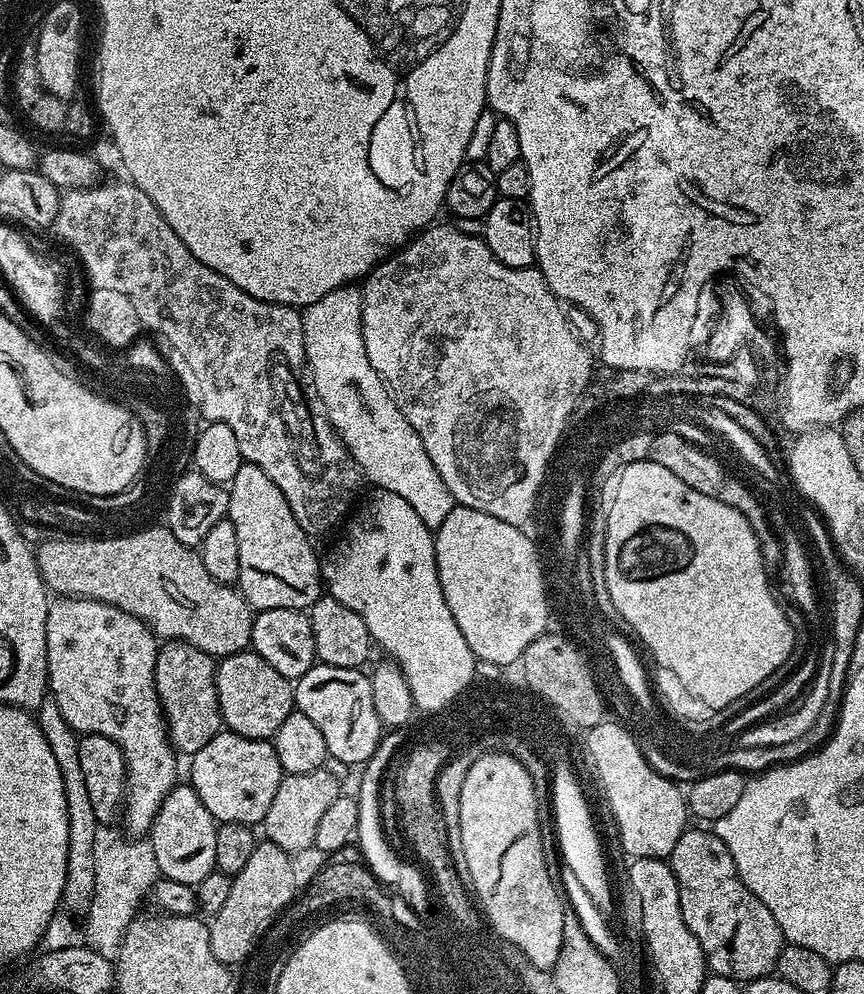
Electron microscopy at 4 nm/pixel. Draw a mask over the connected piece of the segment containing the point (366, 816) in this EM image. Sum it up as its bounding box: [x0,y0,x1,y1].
[354,735,422,893]

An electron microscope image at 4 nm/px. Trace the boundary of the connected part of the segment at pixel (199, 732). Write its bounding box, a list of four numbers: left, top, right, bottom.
[154,640,222,757]

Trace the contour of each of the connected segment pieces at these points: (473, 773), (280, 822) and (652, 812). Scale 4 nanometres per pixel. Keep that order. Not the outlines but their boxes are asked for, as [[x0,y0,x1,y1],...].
[[460,752,566,970],[262,767,342,854],[586,723,690,860]]

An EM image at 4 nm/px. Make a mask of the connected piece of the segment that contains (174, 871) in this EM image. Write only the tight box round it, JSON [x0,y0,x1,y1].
[150,783,217,886]

